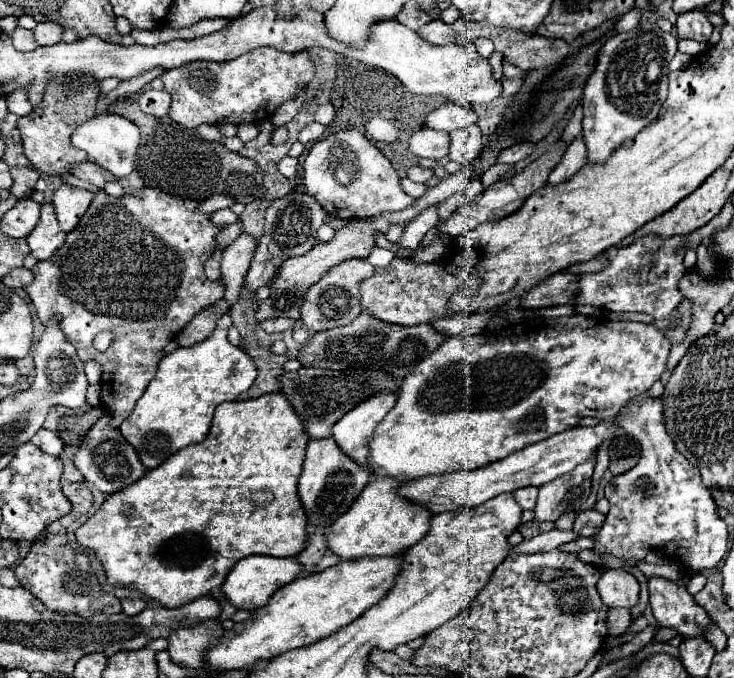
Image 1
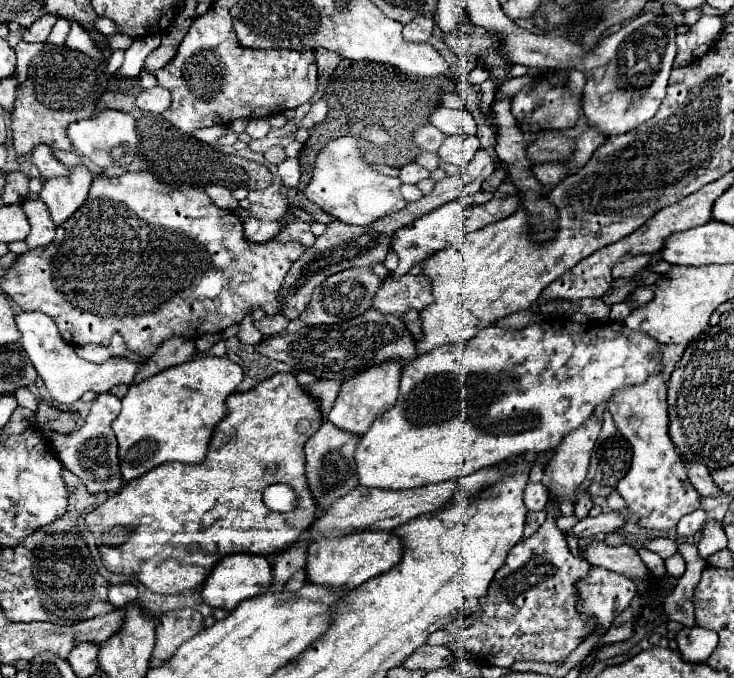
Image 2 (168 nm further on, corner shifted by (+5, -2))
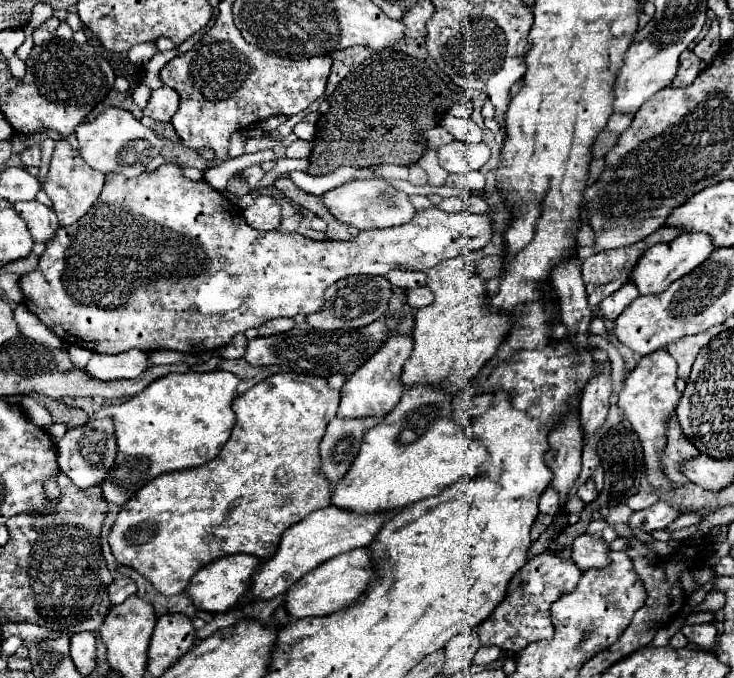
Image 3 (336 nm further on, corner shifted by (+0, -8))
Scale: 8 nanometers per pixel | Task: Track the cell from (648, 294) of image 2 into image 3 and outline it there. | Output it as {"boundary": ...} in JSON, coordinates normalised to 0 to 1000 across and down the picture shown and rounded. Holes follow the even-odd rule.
{"boundary":[[[929,344],[918,355],[896,358],[886,364],[875,376],[875,385],[869,385],[869,391],[864,394],[864,403],[858,403],[858,417],[869,423],[872,435],[896,435],[907,429],[910,420],[916,420],[921,412],[932,409],[954,388],[959,388],[970,370],[973,370],[973,361],[962,344]]]}

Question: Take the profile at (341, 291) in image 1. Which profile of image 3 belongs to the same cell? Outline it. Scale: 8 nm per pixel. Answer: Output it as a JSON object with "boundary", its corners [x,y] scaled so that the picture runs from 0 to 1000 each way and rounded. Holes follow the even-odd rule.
{"boundary":[[[480,406],[471,412],[463,412],[450,426],[444,426],[444,444],[441,453],[425,465],[420,465],[420,479],[439,488],[455,488],[455,485],[488,485],[510,476],[529,459],[529,444],[534,438],[534,420],[523,409],[510,406]]]}

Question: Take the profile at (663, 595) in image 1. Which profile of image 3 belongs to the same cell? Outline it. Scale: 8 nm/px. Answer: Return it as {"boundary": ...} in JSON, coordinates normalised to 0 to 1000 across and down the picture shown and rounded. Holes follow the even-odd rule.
{"boundary":[[[790,789],[779,801],[779,827],[796,842],[796,839],[820,839],[823,833],[831,830],[828,824],[828,804],[820,792],[812,789]]]}

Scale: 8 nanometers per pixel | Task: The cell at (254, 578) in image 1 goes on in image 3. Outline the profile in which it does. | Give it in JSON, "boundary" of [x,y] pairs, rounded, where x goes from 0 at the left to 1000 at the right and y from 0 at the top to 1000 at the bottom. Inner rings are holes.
{"boundary":[[[308,819],[302,824],[294,824],[292,830],[283,830],[275,836],[259,857],[256,863],[256,878],[262,889],[283,904],[305,904],[316,898],[341,869],[343,860],[343,845],[354,833],[351,822],[346,819]]]}

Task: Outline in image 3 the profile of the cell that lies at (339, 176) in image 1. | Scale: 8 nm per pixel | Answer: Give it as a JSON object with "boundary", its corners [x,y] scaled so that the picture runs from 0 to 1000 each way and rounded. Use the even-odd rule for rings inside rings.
{"boundary":[[[518,264],[480,267],[480,270],[471,270],[471,273],[463,273],[452,282],[447,282],[447,285],[441,285],[439,296],[460,326],[466,326],[471,332],[480,332],[490,341],[510,338],[510,335],[520,338],[520,335],[548,332],[548,329],[556,329],[567,314],[567,308],[561,305],[553,285],[537,279],[534,273],[529,273],[526,267],[518,267]]]}

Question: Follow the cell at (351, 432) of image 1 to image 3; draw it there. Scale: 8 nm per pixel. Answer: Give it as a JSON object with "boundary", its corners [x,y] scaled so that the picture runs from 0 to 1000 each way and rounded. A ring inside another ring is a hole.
{"boundary":[[[534,491],[531,503],[523,503],[520,515],[515,515],[515,521],[510,521],[510,527],[504,527],[504,532],[499,532],[493,544],[482,547],[469,565],[463,577],[466,591],[463,591],[460,615],[480,618],[480,615],[504,615],[504,612],[531,609],[542,594],[542,588],[548,586],[550,574],[545,565],[545,553],[548,553],[548,538],[559,527],[559,521],[561,521],[561,497]]]}

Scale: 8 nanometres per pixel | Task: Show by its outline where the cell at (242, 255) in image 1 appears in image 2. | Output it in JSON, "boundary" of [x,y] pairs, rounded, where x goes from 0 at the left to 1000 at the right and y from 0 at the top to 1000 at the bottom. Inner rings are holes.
{"boundary":[[[337,323],[331,329],[331,347],[342,358],[364,358],[383,338],[380,326],[358,326],[358,323]]]}

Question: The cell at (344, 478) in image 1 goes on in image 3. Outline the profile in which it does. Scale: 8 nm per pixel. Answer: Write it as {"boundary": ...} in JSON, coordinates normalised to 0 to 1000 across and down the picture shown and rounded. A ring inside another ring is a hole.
{"boundary":[[[455,615],[447,624],[444,642],[436,653],[439,671],[439,695],[450,706],[450,712],[460,712],[471,695],[477,692],[488,662],[493,656],[496,639],[515,627],[523,615],[485,615],[485,618],[466,618]]]}

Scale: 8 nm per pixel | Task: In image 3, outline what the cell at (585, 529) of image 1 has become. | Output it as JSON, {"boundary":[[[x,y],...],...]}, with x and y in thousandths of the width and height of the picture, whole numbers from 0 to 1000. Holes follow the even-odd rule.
{"boundary":[[[801,706],[796,715],[790,715],[790,718],[787,718],[787,730],[790,730],[790,736],[793,736],[796,742],[809,739],[809,736],[812,736],[812,730],[815,730],[809,709],[807,709],[807,706]]]}

